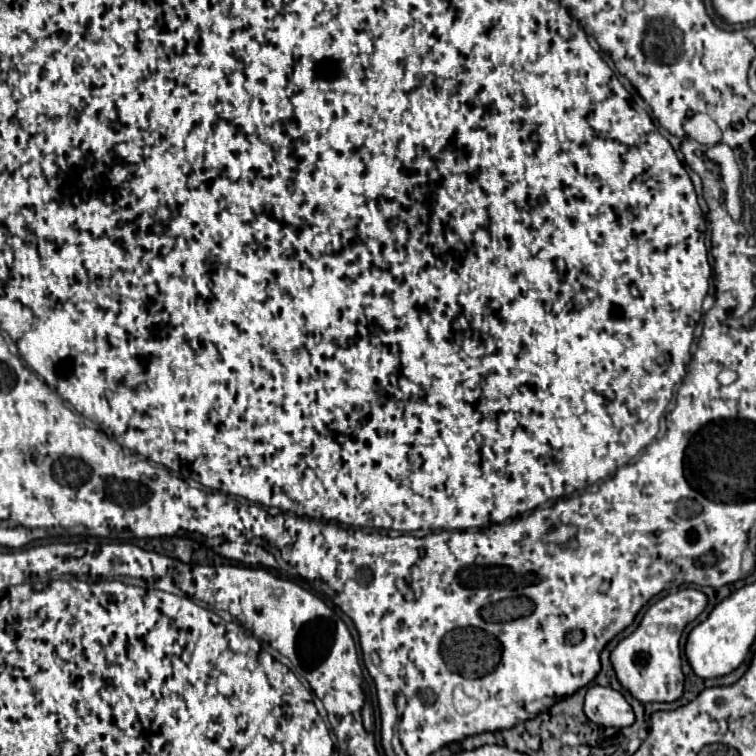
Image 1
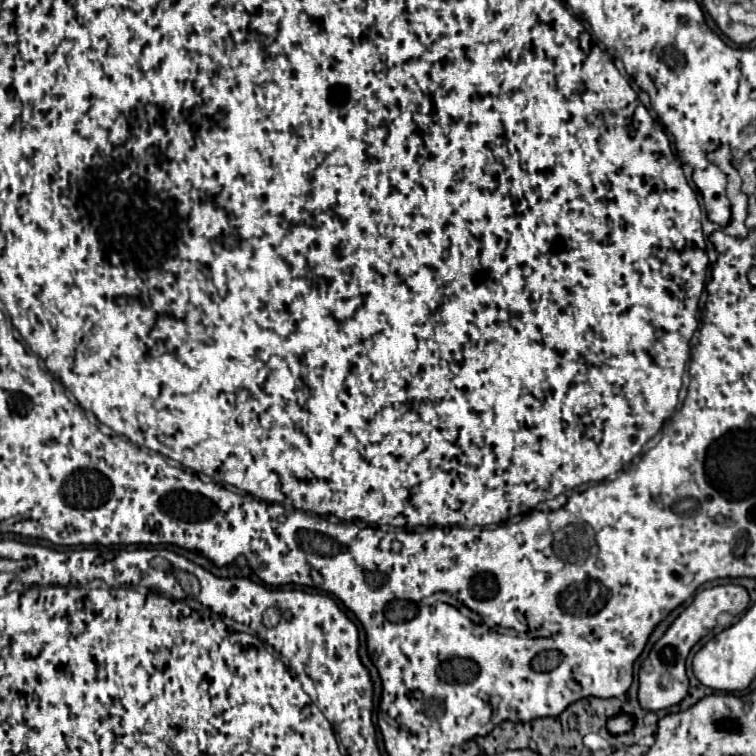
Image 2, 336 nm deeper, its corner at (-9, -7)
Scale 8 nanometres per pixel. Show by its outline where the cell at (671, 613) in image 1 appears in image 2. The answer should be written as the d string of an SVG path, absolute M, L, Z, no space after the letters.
M723 584L705 588L699 594L695 594L693 602L673 620L673 624L665 630L665 634L651 646L647 658L641 662L639 668L639 704L645 710L663 710L669 706L679 704L689 690L689 680L685 674L685 660L691 652L691 648L709 634L715 624L717 616L727 614L741 614L749 604L749 594L745 588L735 584Z

